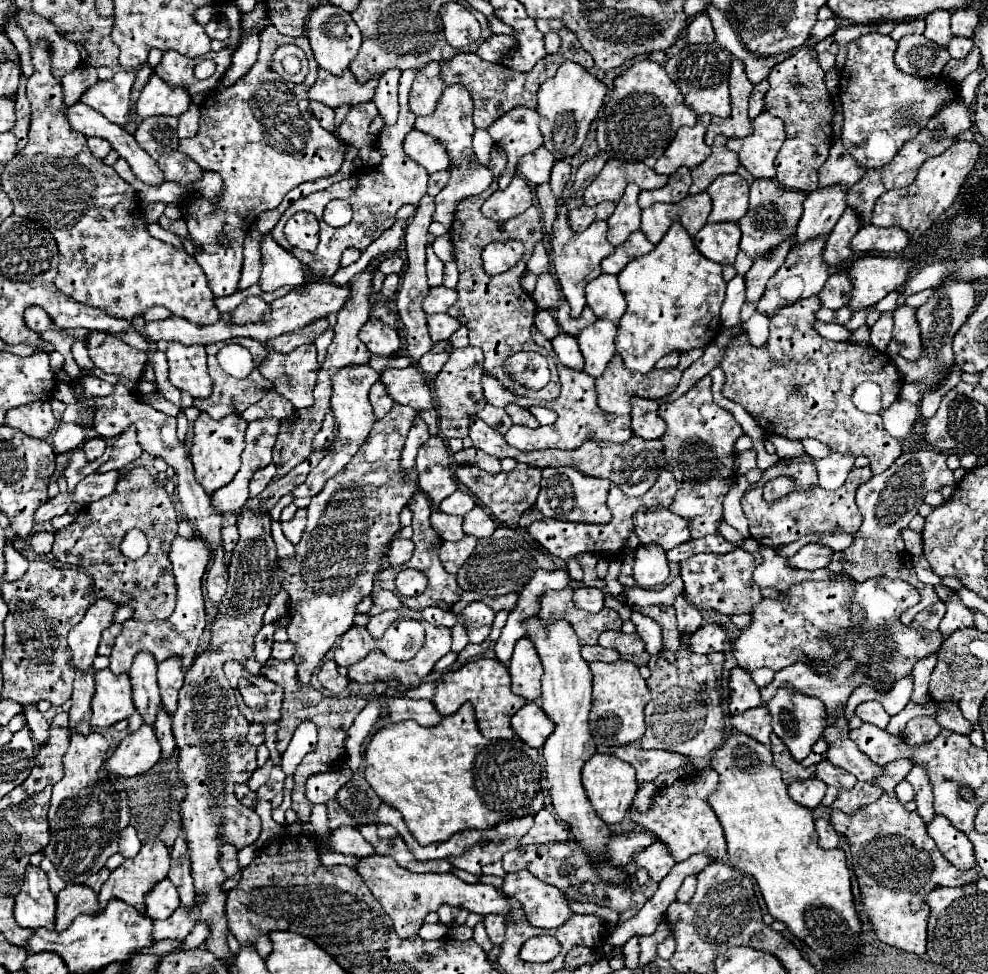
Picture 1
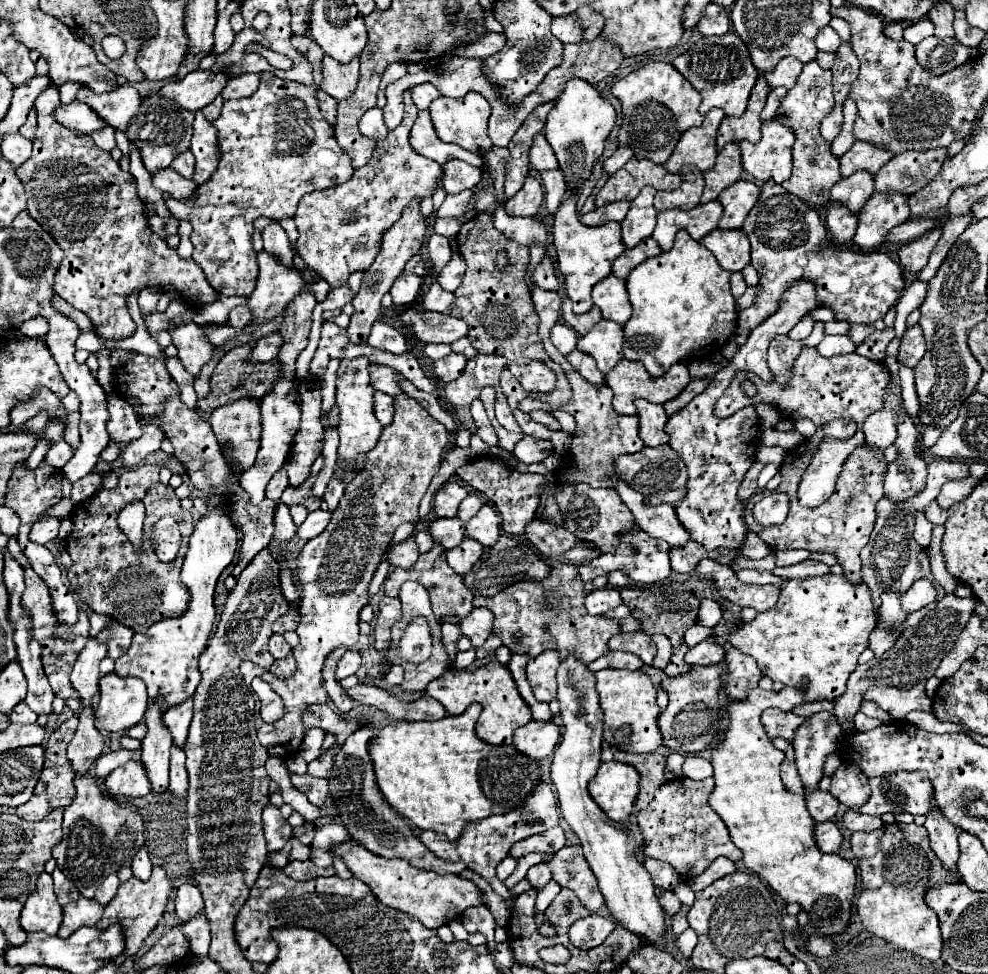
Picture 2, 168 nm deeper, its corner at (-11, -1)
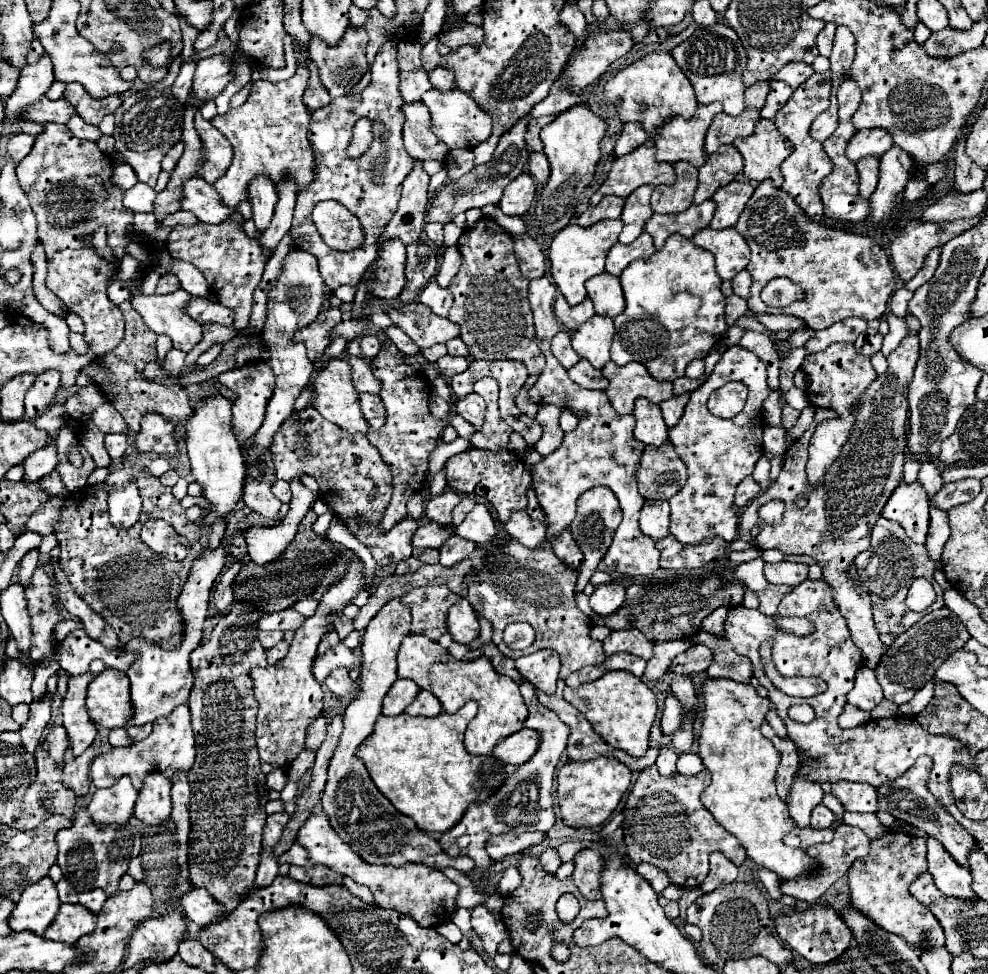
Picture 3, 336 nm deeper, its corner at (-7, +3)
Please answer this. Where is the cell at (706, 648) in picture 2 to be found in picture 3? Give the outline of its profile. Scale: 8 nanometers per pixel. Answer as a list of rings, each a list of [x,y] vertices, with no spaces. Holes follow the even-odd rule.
[[[692,645],[690,649],[686,649],[682,655],[678,655],[672,661],[670,669],[676,671],[676,673],[694,675],[694,673],[700,673],[700,671],[706,671],[710,663],[712,663],[712,651],[704,645]]]

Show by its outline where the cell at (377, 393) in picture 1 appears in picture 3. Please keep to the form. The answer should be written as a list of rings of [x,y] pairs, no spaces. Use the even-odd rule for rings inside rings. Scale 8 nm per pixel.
[[[360,393],[360,407],[374,431],[378,431],[384,425],[386,413],[384,413],[384,403],[380,401],[380,395],[374,393]]]

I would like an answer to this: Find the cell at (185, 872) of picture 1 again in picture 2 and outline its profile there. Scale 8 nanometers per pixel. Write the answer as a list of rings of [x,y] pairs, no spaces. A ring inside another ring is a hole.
[[[204,913],[200,917],[194,917],[192,921],[186,921],[182,925],[182,933],[190,943],[190,953],[196,957],[206,957],[210,947],[210,933],[208,933],[208,921]]]

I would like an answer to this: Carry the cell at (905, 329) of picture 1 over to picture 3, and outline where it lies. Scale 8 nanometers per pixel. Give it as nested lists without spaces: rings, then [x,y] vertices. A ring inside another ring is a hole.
[[[910,333],[888,355],[888,371],[884,375],[878,375],[878,379],[862,395],[860,405],[856,409],[858,423],[850,431],[850,437],[838,461],[830,469],[824,485],[818,491],[808,491],[804,465],[808,459],[807,448],[810,437],[818,423],[838,417],[835,411],[818,409],[806,433],[788,447],[784,455],[784,467],[776,483],[746,505],[740,517],[740,529],[738,529],[738,537],[742,537],[744,541],[754,541],[760,549],[780,549],[784,555],[806,553],[818,561],[818,565],[824,569],[824,579],[834,589],[834,603],[846,617],[854,643],[860,647],[864,655],[864,663],[870,669],[874,669],[876,663],[880,661],[884,653],[884,645],[872,621],[870,597],[860,589],[856,579],[850,579],[850,563],[860,551],[870,547],[870,531],[876,519],[880,517],[886,499],[892,495],[894,487],[902,479],[902,463],[904,463],[904,451],[906,451],[904,433],[906,433],[906,419],[908,419],[906,395],[908,395],[908,385],[912,381],[916,361],[918,361],[918,335]],[[800,495],[806,495],[808,499],[808,505],[802,509],[796,505],[796,497]],[[770,499],[784,499],[786,503],[784,519],[780,525],[774,525],[774,527],[760,525],[758,515],[756,515],[756,509]],[[752,527],[760,527],[760,533],[756,537],[750,535]]]

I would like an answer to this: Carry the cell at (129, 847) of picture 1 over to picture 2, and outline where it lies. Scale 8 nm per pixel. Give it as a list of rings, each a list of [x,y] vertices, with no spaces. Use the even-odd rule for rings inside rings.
[[[142,847],[140,853],[134,857],[132,861],[132,871],[134,871],[134,877],[138,879],[148,879],[150,877],[150,871],[152,871],[152,863],[150,863],[150,857],[148,857],[148,851]]]

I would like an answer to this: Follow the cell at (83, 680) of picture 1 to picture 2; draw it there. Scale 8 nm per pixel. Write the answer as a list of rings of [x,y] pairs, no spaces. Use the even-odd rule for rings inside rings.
[[[84,709],[84,713],[80,713],[80,725],[76,729],[74,739],[70,741],[66,753],[68,753],[68,761],[74,769],[74,773],[84,775],[90,771],[90,767],[94,765],[94,761],[102,755],[104,749],[104,739],[98,733],[98,729],[94,727],[94,709]]]

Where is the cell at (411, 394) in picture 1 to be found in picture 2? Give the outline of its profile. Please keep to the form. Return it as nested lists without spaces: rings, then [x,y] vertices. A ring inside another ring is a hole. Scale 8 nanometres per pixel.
[[[370,365],[370,383],[376,391],[382,391],[386,395],[400,395],[402,389],[396,381],[396,371],[390,369],[390,367],[384,367],[384,365]]]

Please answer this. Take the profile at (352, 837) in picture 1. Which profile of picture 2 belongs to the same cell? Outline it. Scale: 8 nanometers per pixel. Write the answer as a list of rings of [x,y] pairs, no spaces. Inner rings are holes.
[[[330,823],[330,825],[324,825],[316,831],[314,835],[314,841],[312,841],[312,847],[322,847],[322,849],[328,849],[330,845],[336,845],[336,843],[346,843],[352,839],[348,837],[348,833],[344,831],[342,825],[336,825],[336,823]]]

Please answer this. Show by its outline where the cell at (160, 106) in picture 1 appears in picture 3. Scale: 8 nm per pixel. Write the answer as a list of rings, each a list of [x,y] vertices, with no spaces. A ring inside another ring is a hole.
[[[216,55],[210,59],[200,59],[194,73],[192,97],[196,101],[210,101],[224,91],[232,77],[234,77],[232,65],[224,57]]]

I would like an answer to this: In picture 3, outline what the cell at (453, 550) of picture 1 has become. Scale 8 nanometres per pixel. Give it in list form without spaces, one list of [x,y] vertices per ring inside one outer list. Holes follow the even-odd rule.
[[[448,537],[448,541],[438,549],[440,551],[440,563],[444,567],[454,567],[456,563],[460,563],[462,559],[470,557],[476,551],[476,543],[474,541],[464,541],[462,537]]]

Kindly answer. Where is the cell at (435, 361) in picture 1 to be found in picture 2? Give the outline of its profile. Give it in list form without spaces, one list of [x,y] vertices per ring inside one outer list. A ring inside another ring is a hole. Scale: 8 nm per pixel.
[[[450,353],[448,357],[434,363],[434,371],[444,383],[450,383],[450,381],[458,379],[462,375],[464,367],[466,367],[466,357],[458,355],[458,353]]]

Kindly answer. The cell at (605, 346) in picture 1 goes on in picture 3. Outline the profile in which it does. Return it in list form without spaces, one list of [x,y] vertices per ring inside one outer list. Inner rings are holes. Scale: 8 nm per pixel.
[[[594,315],[578,331],[572,333],[572,347],[580,357],[588,359],[596,369],[602,369],[610,361],[612,337],[614,337],[612,319]]]

